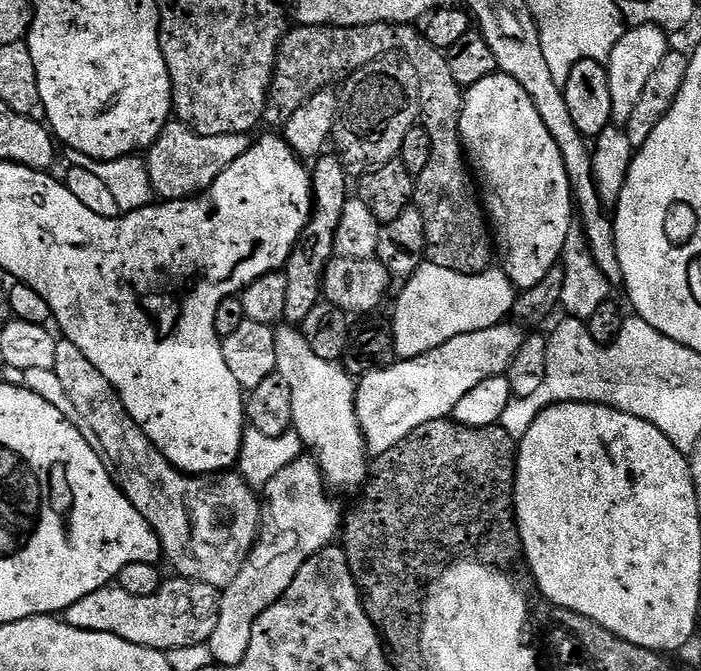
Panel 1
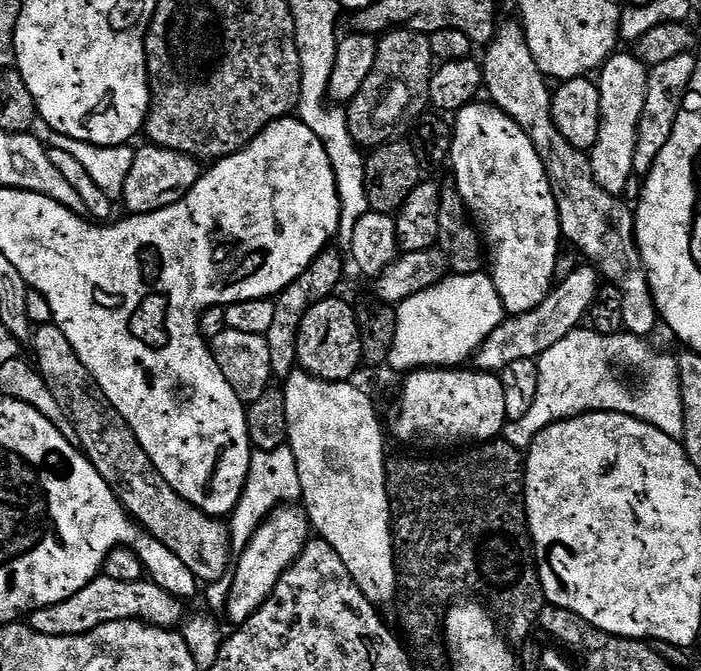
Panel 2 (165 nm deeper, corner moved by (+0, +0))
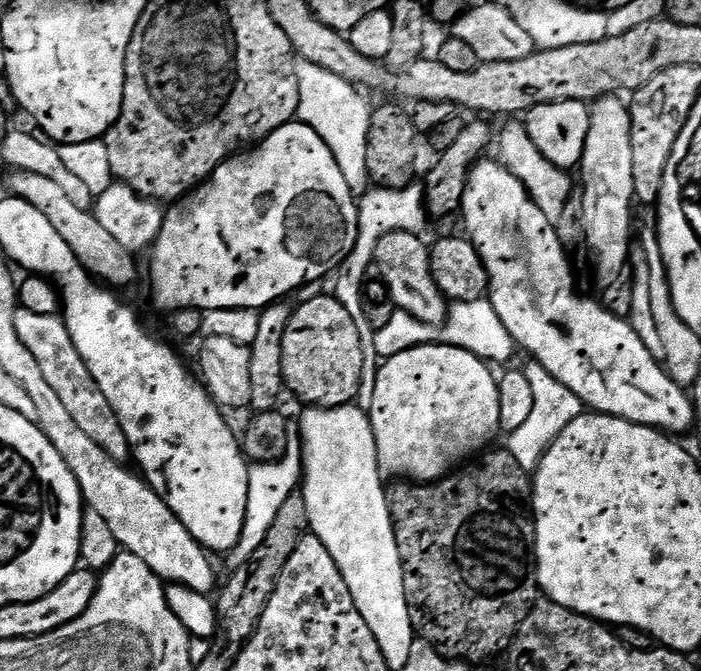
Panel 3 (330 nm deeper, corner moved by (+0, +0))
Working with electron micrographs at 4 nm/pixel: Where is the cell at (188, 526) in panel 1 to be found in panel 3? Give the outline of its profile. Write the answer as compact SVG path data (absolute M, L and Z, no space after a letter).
M17 307L15 325L18 326L19 337L26 342L26 348L34 354L38 366L42 366L42 374L46 377L46 382L58 390L58 398L62 398L62 403L66 406L66 411L78 426L82 426L82 431L89 438L94 438L102 450L109 452L115 460L127 461L130 456L126 430L122 430L122 422L118 422L118 414L114 414L114 406L106 402L106 394L94 382L82 354L78 352L78 346L70 338L70 330L64 325L63 319L59 315L34 314L34 310L26 310Z

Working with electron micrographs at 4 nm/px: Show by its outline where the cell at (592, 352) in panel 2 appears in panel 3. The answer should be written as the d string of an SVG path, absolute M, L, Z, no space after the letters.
M532 362L523 369L526 378L530 378L530 387L533 389L534 405L530 415L518 429L507 435L506 450L514 455L518 464L527 472L533 473L544 456L546 449L553 444L558 434L580 415L582 405L577 395L568 387L559 382L558 378L547 372L541 364Z

